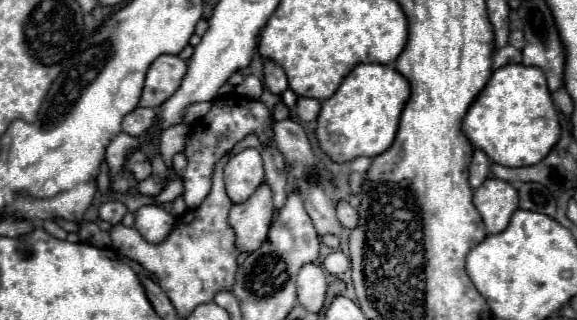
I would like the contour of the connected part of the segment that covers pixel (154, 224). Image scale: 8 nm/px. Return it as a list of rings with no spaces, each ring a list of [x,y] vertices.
[[[144,205],[136,211],[136,231],[148,241],[148,243],[160,243],[166,239],[166,235],[172,231],[176,219],[166,213],[158,205]]]

